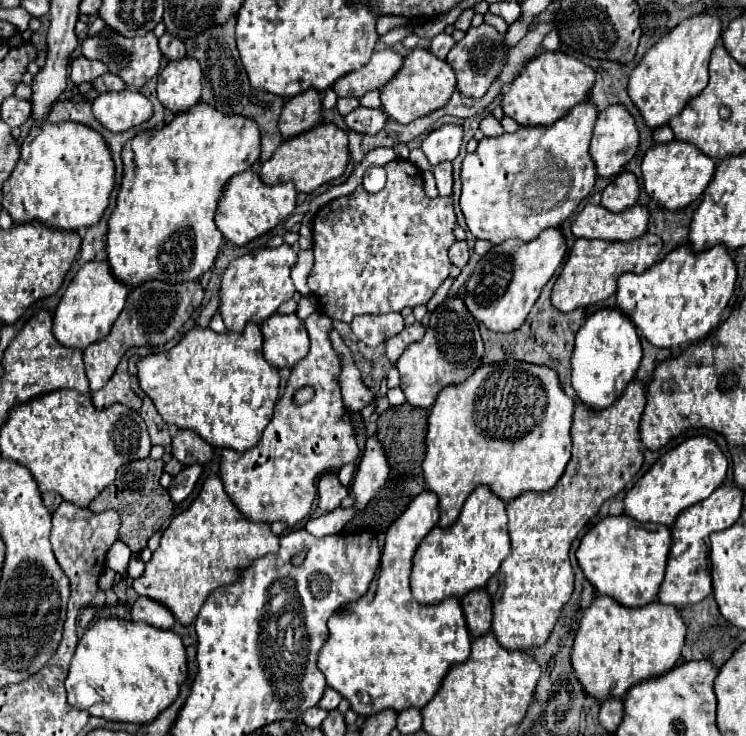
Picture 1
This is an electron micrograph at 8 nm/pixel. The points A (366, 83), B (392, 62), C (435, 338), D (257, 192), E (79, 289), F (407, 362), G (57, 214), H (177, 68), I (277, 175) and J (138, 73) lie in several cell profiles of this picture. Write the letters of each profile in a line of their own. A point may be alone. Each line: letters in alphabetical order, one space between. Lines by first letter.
A B
C F
D
E
G
H
I
J

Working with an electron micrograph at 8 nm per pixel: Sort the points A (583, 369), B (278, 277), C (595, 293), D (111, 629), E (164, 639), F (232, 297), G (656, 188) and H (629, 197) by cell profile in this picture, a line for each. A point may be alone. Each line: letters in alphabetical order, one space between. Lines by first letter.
A
B F
C
D E
G
H

